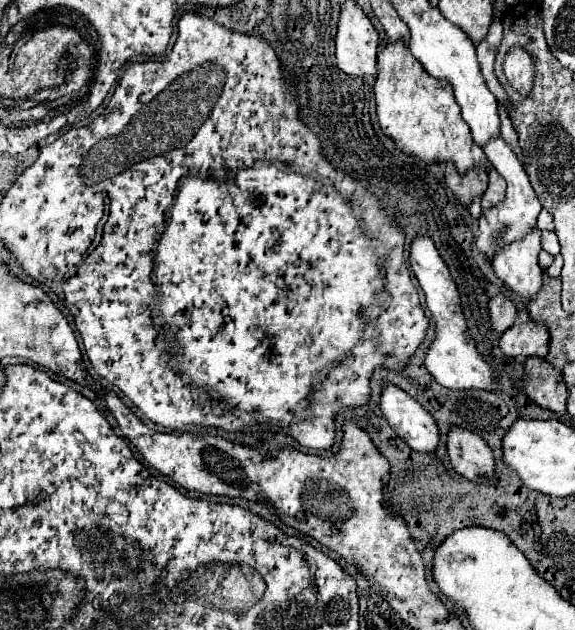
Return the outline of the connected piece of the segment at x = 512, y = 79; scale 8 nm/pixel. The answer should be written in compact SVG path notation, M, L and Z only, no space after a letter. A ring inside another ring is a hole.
M513 47L507 53L505 63L503 63L503 73L505 73L507 81L511 83L511 87L519 95L531 93L533 77L535 77L535 67L533 67L531 55L523 47Z

